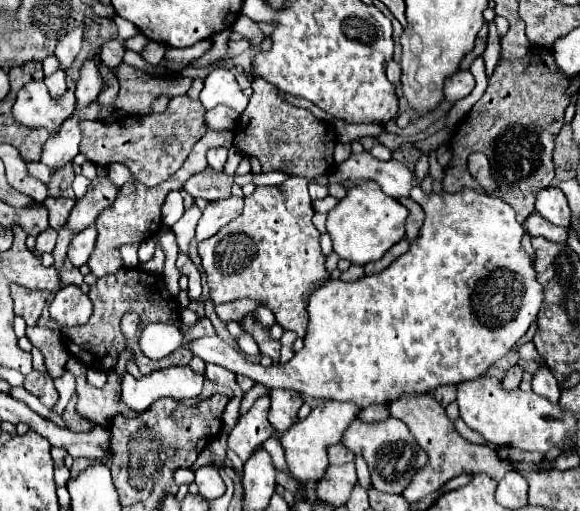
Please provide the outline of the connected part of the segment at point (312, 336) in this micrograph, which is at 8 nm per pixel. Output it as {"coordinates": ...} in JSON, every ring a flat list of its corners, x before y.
{"coordinates":[[419,185,409,195,425,211,421,235,411,243,409,251,395,259,383,273,345,283,329,279,309,299,309,325,305,347,293,355,287,365,263,367,249,363,231,345,217,335,185,341,175,325,153,323,139,337,139,345,149,359,163,359,187,345,191,353,205,363,227,367,233,373,251,377,265,387,295,389,301,395,335,401,355,401,361,409,371,403,391,403,403,393,431,393,441,385,457,385,461,381,483,375,495,361,505,357,511,347,527,333,543,307,543,285,537,283,537,271,531,257,521,247,525,233,517,223,509,203,491,193,461,189,457,193,423,193]]}

